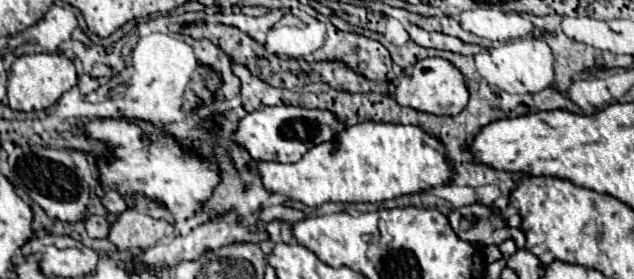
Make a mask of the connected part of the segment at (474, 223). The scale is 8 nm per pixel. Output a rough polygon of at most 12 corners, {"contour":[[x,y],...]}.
{"contour":[[496,207],[454,209],[448,221],[460,239],[476,247],[512,239],[526,243]]}

